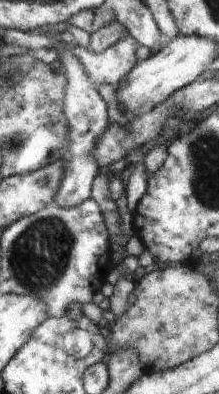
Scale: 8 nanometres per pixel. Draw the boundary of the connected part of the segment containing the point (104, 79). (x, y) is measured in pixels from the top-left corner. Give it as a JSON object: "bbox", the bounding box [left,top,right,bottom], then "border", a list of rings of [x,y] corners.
{"bbox":[70,29,140,90],"border":[[[125,29],[121,38],[103,52],[96,53],[77,44],[72,45],[70,49],[80,63],[85,65],[89,80],[101,89],[105,84],[108,90],[124,79],[139,62],[140,59],[137,58],[139,46],[133,35]]]}

